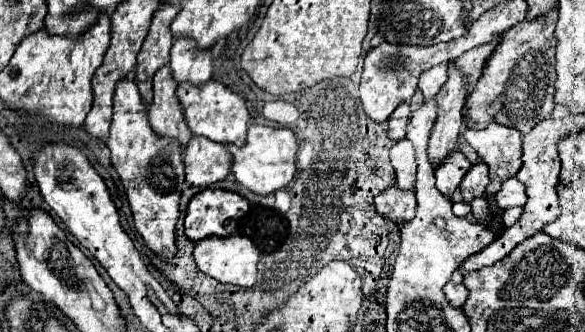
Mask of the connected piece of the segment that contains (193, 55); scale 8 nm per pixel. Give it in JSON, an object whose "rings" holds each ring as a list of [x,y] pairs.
{"rings":[[[187,36],[175,38],[175,44],[171,48],[169,66],[177,82],[203,84],[211,78],[211,72],[213,72],[211,50],[199,50],[195,46],[195,40]]]}

